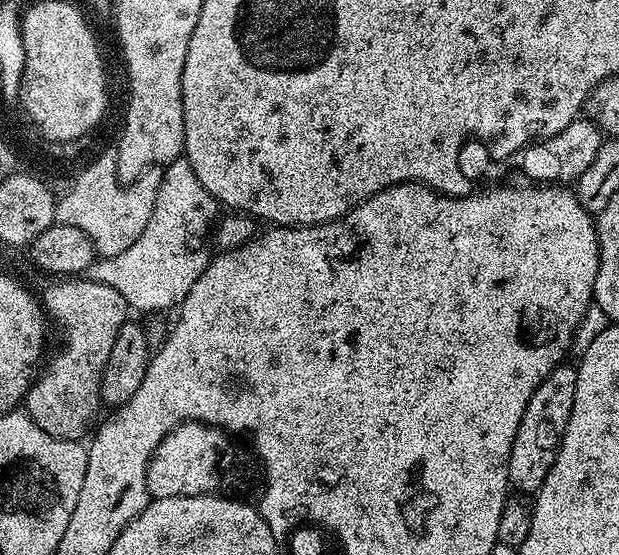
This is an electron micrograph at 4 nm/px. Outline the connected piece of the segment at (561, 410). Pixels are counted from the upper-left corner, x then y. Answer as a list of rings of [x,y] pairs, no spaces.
[[[566,366],[554,367],[552,373],[548,373],[548,377],[544,377],[544,381],[540,381],[536,393],[532,393],[532,397],[524,409],[520,429],[516,429],[516,437],[510,450],[510,464],[506,468],[510,474],[511,484],[519,492],[538,492],[544,485],[558,456],[562,438],[568,429],[568,421],[576,397],[576,377],[578,376],[577,366]]]

